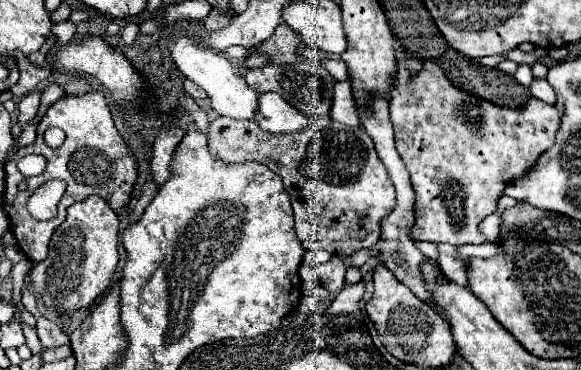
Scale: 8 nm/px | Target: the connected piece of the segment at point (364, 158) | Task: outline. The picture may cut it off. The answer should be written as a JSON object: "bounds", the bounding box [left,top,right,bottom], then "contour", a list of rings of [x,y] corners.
{"bounds":[207,117,395,255],"contour":[[[217,117],[215,121],[211,121],[207,137],[211,153],[219,159],[225,159],[227,163],[257,161],[267,165],[283,179],[283,187],[291,197],[291,207],[295,213],[295,231],[301,239],[303,249],[323,249],[331,255],[353,255],[359,249],[371,247],[379,241],[379,221],[385,215],[389,215],[395,207],[395,187],[381,159],[375,153],[371,137],[361,127],[347,127],[343,123],[333,121],[331,117],[321,117],[311,121],[303,131],[273,135],[257,127],[255,121]]]}

